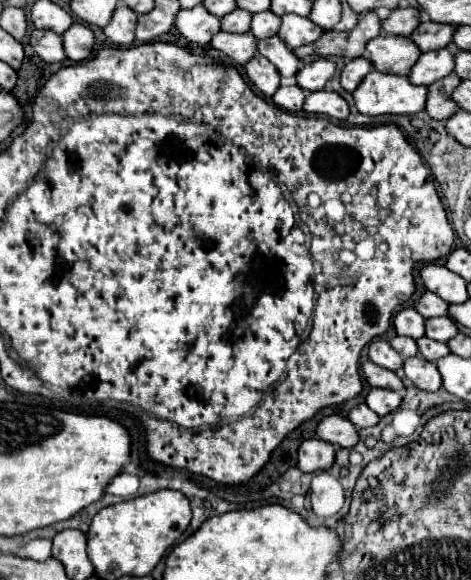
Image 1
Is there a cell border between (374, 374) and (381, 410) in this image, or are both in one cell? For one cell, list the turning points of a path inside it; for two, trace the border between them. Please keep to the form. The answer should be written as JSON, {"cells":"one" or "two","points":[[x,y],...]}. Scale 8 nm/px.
{"cells":"two","points":[[372,387],[383,388],[403,393]]}

